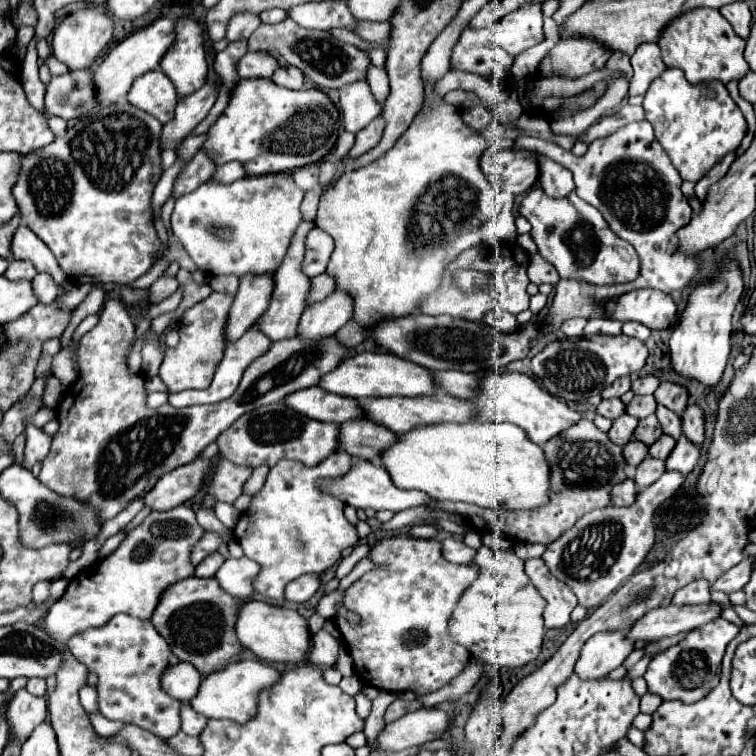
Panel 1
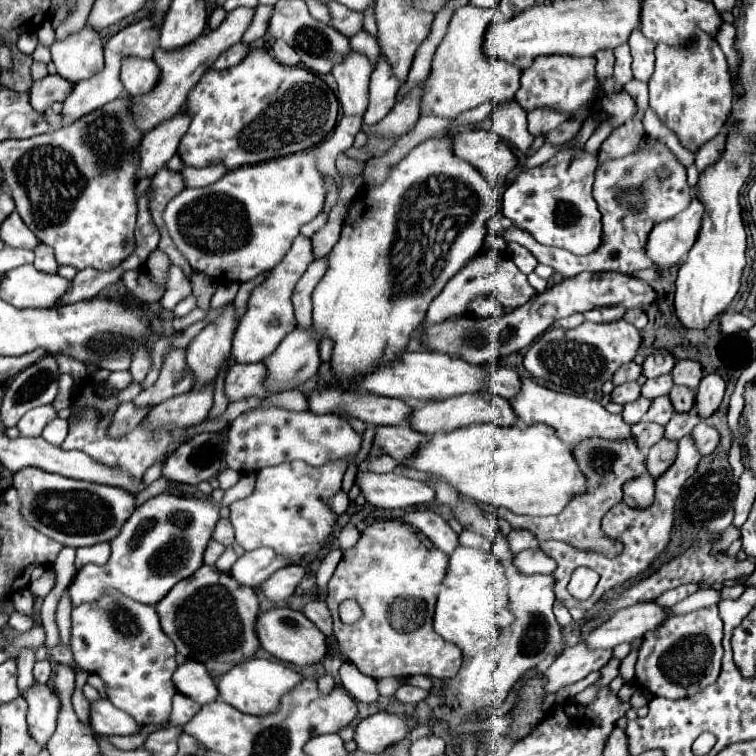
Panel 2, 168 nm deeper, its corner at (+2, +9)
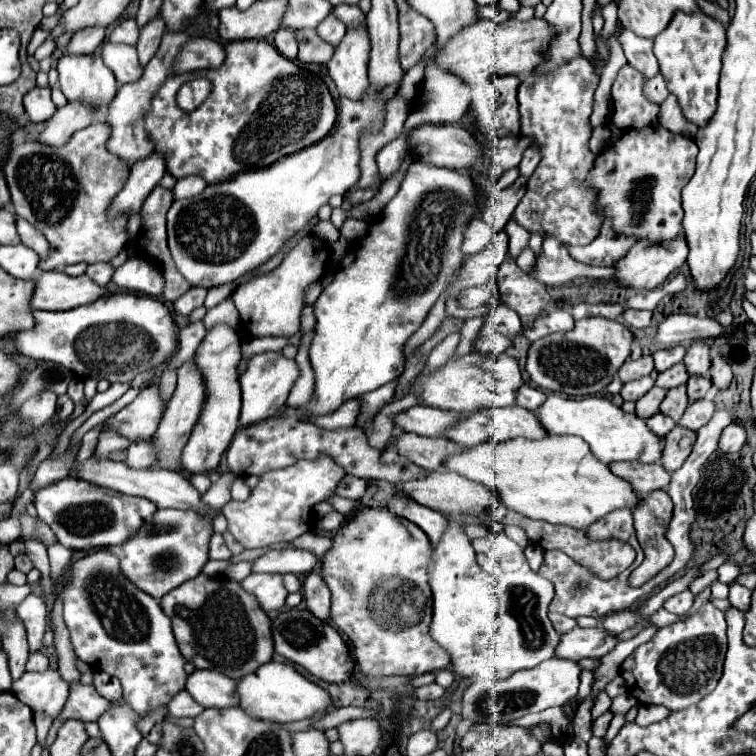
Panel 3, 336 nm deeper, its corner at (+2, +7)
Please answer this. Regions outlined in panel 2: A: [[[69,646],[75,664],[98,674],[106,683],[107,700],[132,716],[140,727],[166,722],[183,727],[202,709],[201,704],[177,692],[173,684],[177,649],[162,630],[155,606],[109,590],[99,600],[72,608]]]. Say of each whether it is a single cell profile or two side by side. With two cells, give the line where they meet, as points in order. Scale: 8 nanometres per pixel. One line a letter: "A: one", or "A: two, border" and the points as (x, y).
A: two, border (176, 691), (172, 697), (169, 721)

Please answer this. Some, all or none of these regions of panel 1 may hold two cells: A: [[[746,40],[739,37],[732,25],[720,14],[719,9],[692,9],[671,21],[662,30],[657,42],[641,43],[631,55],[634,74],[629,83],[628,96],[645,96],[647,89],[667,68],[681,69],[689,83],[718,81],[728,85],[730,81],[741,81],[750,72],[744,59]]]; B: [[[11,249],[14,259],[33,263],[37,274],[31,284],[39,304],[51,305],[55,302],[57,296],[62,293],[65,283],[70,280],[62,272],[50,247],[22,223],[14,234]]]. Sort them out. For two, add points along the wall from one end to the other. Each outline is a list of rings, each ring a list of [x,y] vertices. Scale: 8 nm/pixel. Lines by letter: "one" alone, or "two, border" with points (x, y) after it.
A: two, border (657, 42), (660, 58), (667, 67)
B: two, border (37, 273), (45, 272), (61, 289)

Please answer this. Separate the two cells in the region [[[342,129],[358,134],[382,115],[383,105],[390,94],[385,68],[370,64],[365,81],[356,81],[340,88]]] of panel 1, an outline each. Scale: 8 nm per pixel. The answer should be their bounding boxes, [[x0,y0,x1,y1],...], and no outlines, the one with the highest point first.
[[365,64,390,106],[340,81,383,134]]

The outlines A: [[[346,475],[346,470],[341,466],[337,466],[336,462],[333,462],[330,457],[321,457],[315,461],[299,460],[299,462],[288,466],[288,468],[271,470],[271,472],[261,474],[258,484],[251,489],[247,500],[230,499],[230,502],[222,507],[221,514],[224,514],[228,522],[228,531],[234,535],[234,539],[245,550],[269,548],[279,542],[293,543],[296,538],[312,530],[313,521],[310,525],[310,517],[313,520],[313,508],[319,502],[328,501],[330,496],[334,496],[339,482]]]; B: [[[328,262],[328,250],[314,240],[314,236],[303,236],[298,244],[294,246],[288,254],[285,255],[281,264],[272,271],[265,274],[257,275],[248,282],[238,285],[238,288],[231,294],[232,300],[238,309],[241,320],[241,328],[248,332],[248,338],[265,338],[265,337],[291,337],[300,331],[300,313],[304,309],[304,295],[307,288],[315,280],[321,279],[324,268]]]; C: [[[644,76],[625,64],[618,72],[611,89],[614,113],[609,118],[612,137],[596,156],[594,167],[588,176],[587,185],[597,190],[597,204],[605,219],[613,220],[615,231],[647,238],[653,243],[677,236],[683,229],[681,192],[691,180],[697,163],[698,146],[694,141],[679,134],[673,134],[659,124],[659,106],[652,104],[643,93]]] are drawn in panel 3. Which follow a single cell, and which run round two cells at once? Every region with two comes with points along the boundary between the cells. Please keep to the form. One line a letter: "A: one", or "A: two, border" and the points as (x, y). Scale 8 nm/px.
A: one
B: one
C: one

